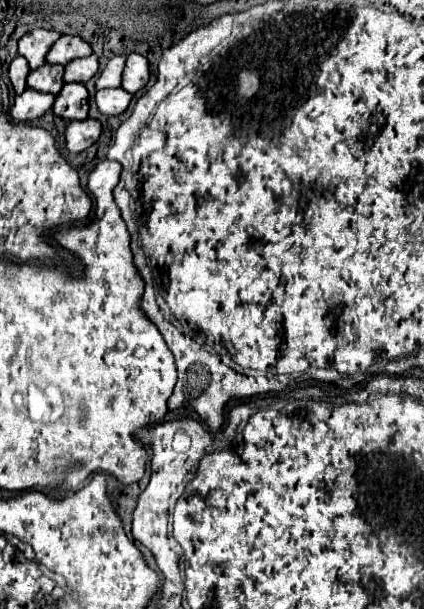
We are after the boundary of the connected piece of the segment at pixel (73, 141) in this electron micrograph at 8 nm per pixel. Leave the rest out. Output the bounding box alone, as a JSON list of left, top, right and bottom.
[65,119,101,153]

